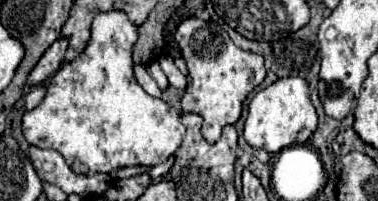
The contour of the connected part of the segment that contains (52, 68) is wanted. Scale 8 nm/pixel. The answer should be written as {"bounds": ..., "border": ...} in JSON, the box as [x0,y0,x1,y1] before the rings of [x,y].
{"bounds":[27,38,67,84],"border":[[[59,38],[55,40],[47,50],[45,54],[41,56],[41,60],[37,62],[37,66],[31,70],[29,78],[27,78],[27,84],[41,84],[45,82],[49,76],[53,76],[61,64],[63,64],[63,56],[65,56],[65,50],[67,50],[67,40],[65,38]]]}

